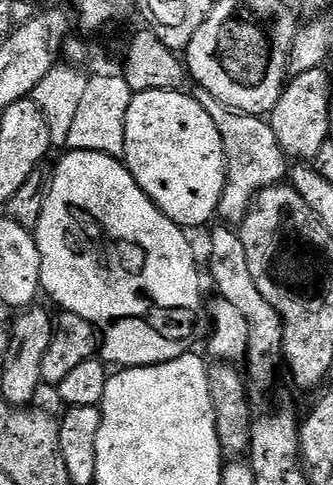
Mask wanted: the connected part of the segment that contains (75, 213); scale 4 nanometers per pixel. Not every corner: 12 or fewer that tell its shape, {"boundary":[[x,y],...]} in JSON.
{"boundary":[[116,157],[52,170],[42,290],[110,366],[190,352],[186,230]]}

